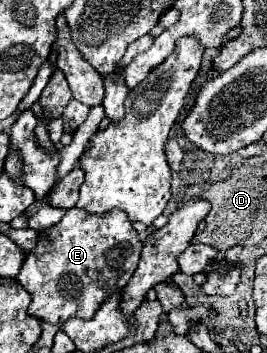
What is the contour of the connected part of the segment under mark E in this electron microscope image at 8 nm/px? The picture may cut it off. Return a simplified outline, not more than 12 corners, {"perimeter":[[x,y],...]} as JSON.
{"perimeter":[[69,209],[17,281],[27,313],[91,319],[143,241],[123,211]]}

